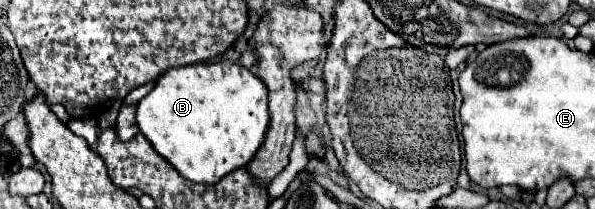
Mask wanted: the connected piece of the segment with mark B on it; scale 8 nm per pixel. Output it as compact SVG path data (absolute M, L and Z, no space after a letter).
M227 61L227 73L221 63L183 65L181 69L169 69L169 73L163 73L155 81L151 93L147 93L137 103L135 121L145 139L153 145L153 149L165 161L169 161L181 177L193 183L211 185L217 183L223 175L247 165L263 143L269 125L267 87L249 69L239 67L231 61Z

